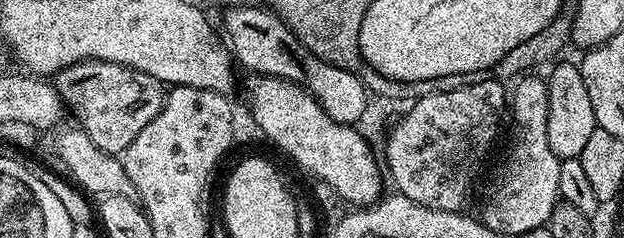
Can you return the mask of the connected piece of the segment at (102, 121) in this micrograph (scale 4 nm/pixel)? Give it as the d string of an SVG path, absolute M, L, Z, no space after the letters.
M87 59L81 63L70 65L66 69L56 72L54 76L54 86L60 95L60 100L65 108L77 119L78 127L89 135L98 149L107 154L119 156L158 117L158 113L164 104L166 94L165 84L158 82L150 73L142 73L133 67L127 67L121 63L111 63L110 61L98 61L97 59Z

